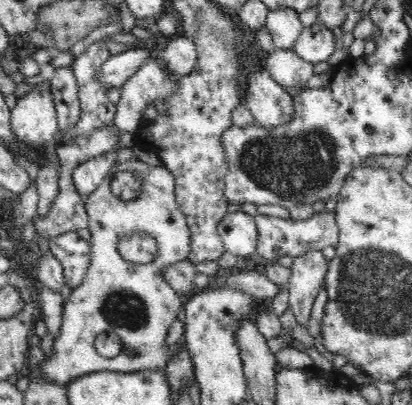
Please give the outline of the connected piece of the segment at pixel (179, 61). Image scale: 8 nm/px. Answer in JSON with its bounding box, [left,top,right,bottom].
[162,35,198,75]

